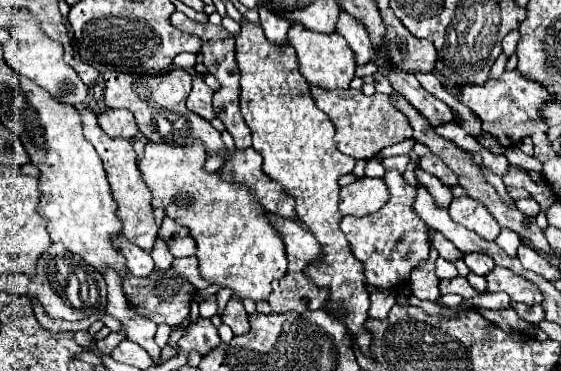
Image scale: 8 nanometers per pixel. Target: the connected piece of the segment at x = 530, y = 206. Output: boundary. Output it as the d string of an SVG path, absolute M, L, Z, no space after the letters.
M518 199L518 201L516 201L516 207L518 207L524 215L528 215L528 217L536 217L536 215L540 213L540 205L538 205L534 199Z

